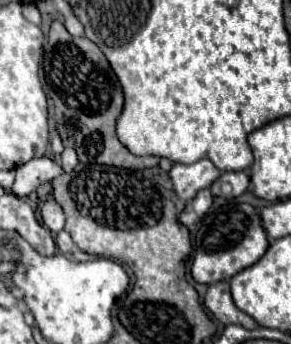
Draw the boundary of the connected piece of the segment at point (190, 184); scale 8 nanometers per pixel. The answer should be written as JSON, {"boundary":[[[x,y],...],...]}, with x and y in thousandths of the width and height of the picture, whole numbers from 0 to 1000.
{"boundary":[[[687,462],[653,480],[598,474],[591,491],[577,497],[577,515],[591,526],[598,561],[619,578],[653,584],[653,578],[667,578],[667,567],[687,549],[722,544],[756,515],[756,497],[735,485],[735,474],[722,462]]]}

